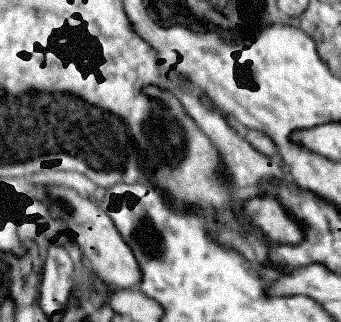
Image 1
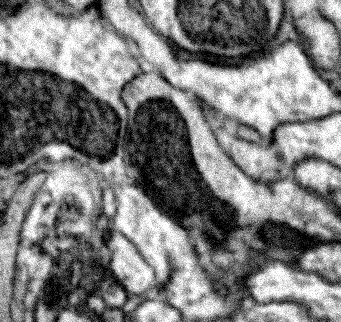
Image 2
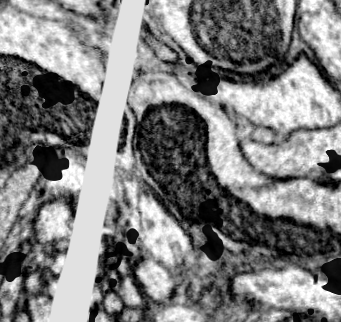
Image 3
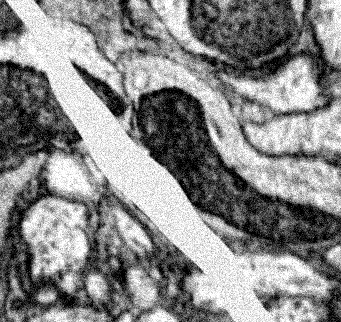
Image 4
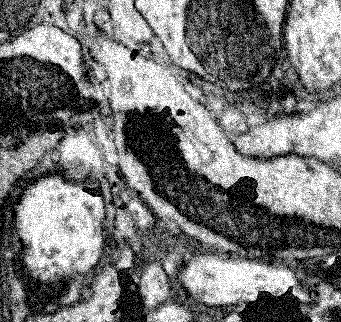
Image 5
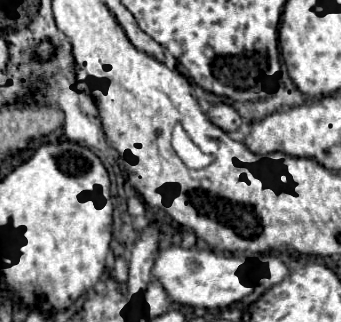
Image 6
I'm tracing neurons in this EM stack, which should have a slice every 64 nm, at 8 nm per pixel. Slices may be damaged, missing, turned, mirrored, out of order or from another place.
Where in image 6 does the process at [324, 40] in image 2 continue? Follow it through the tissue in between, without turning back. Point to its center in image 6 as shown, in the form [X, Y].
[319, 31]

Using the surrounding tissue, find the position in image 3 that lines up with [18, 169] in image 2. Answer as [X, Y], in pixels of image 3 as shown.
[12, 167]

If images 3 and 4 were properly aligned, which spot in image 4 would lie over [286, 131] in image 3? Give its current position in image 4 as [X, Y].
[276, 115]

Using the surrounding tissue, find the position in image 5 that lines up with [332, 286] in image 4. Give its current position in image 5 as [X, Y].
[322, 294]

